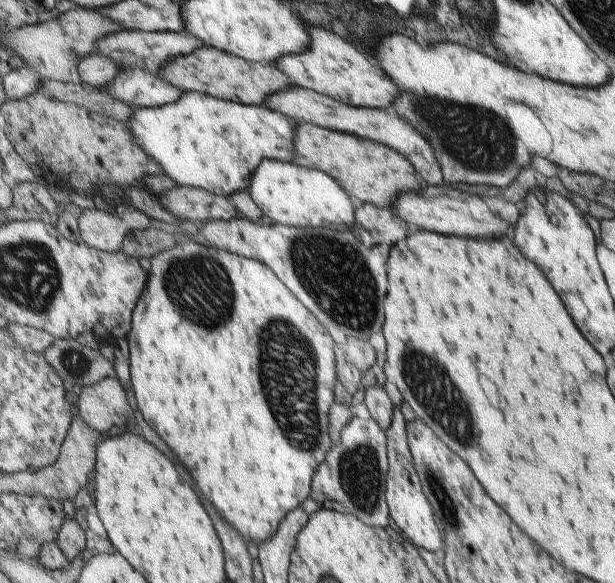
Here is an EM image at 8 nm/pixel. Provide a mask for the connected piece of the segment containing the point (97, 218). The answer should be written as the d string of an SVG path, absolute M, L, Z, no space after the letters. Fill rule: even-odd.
M119 204L113 208L113 213L97 207L84 209L77 219L82 240L89 248L115 254L121 251L127 233L150 227L150 217L133 205Z

